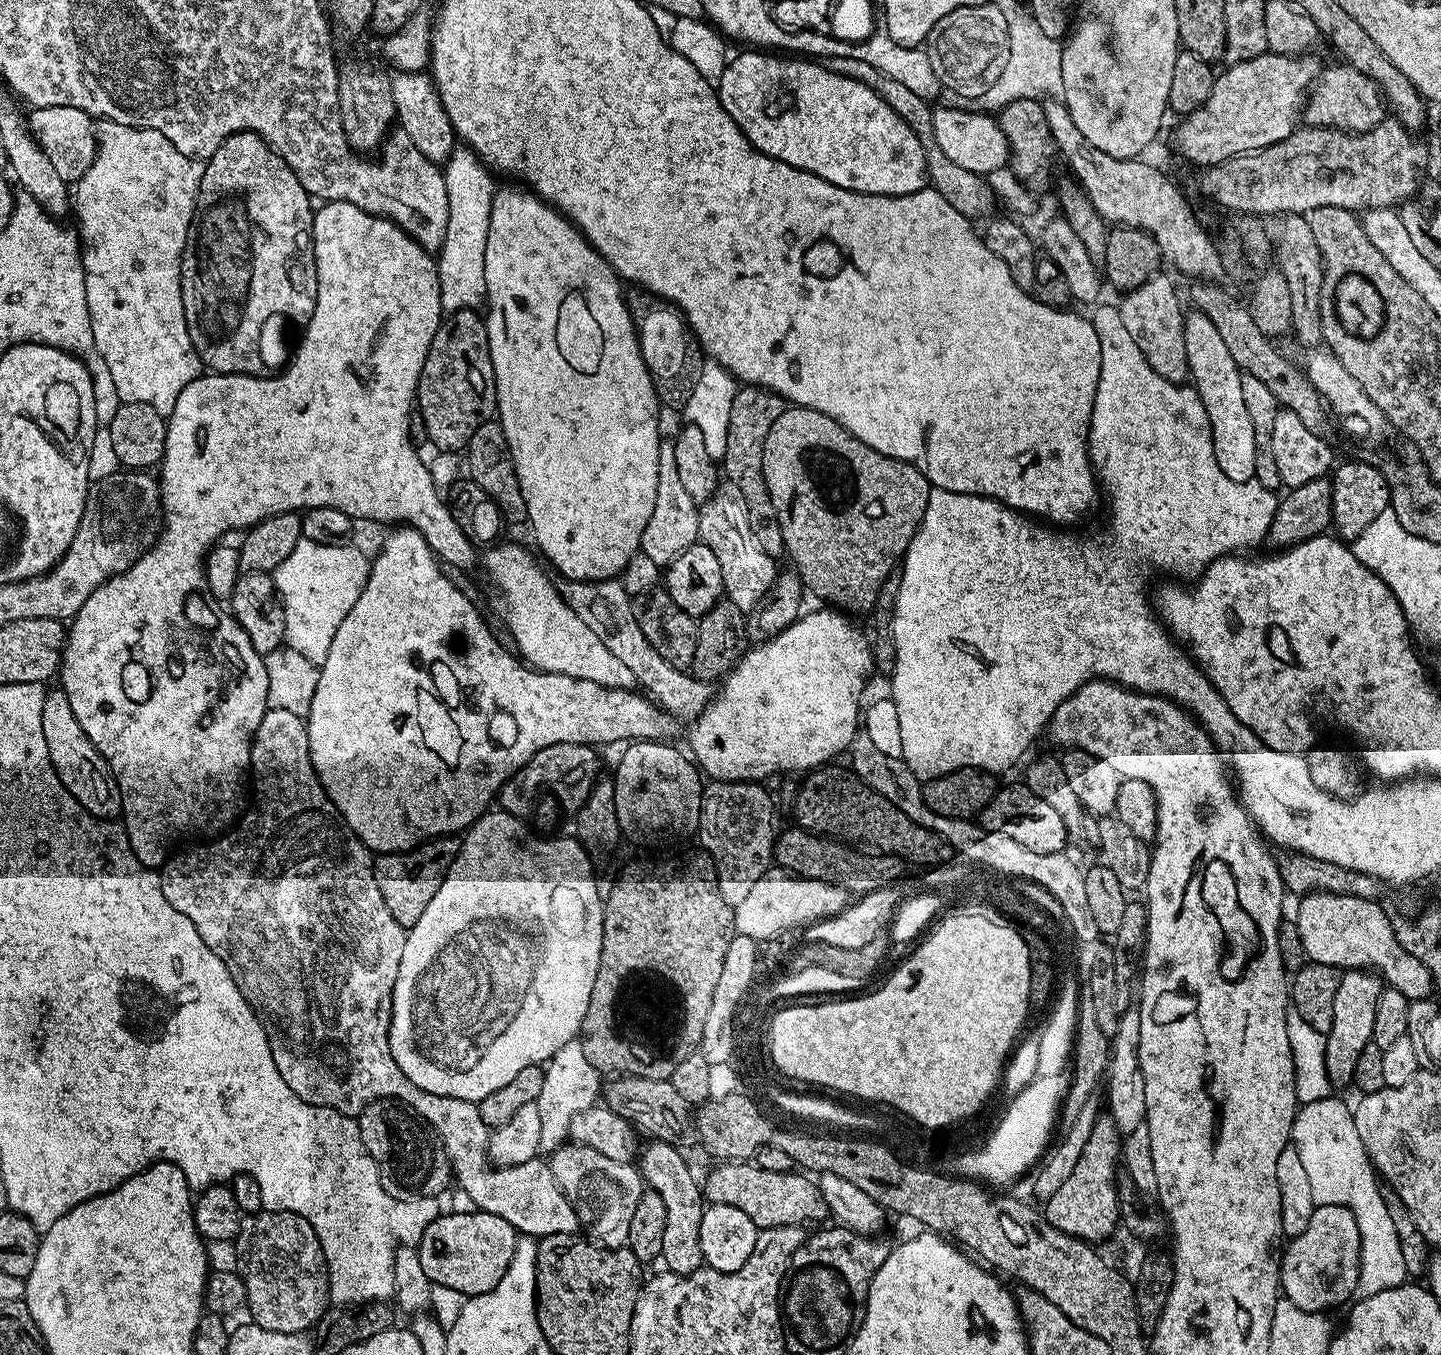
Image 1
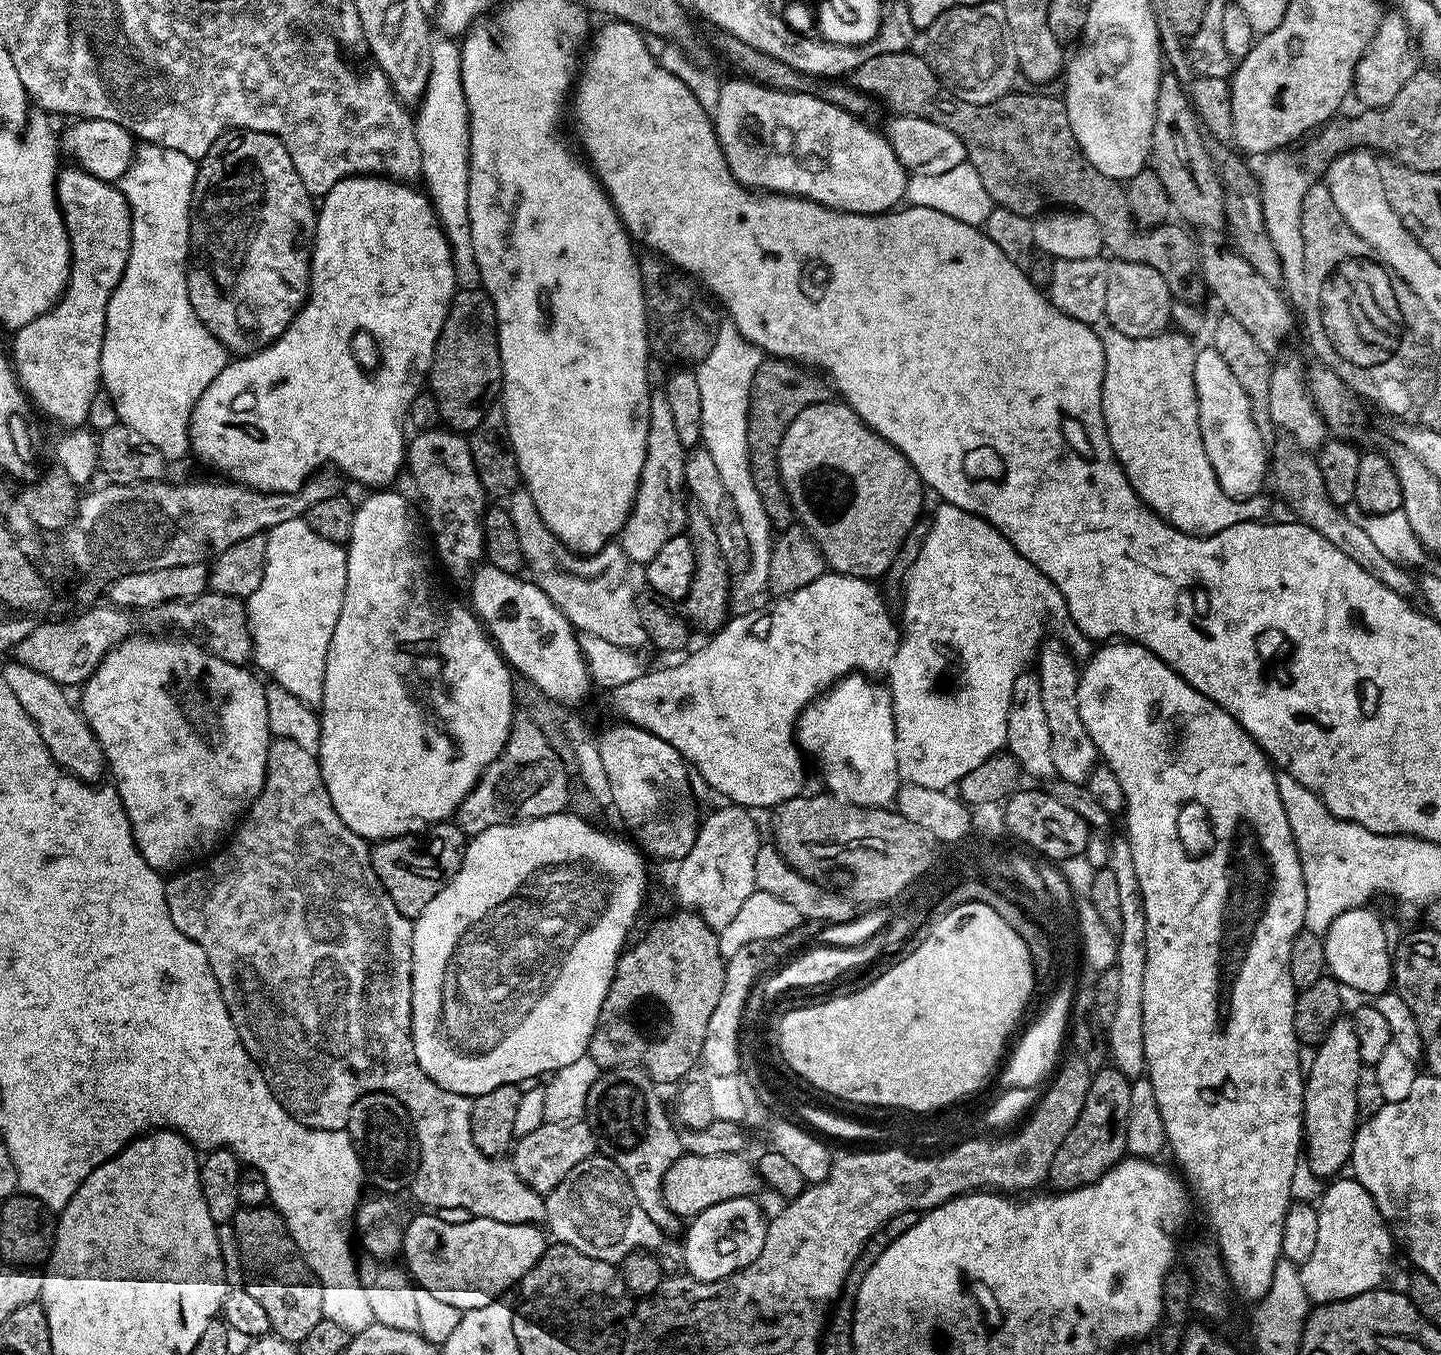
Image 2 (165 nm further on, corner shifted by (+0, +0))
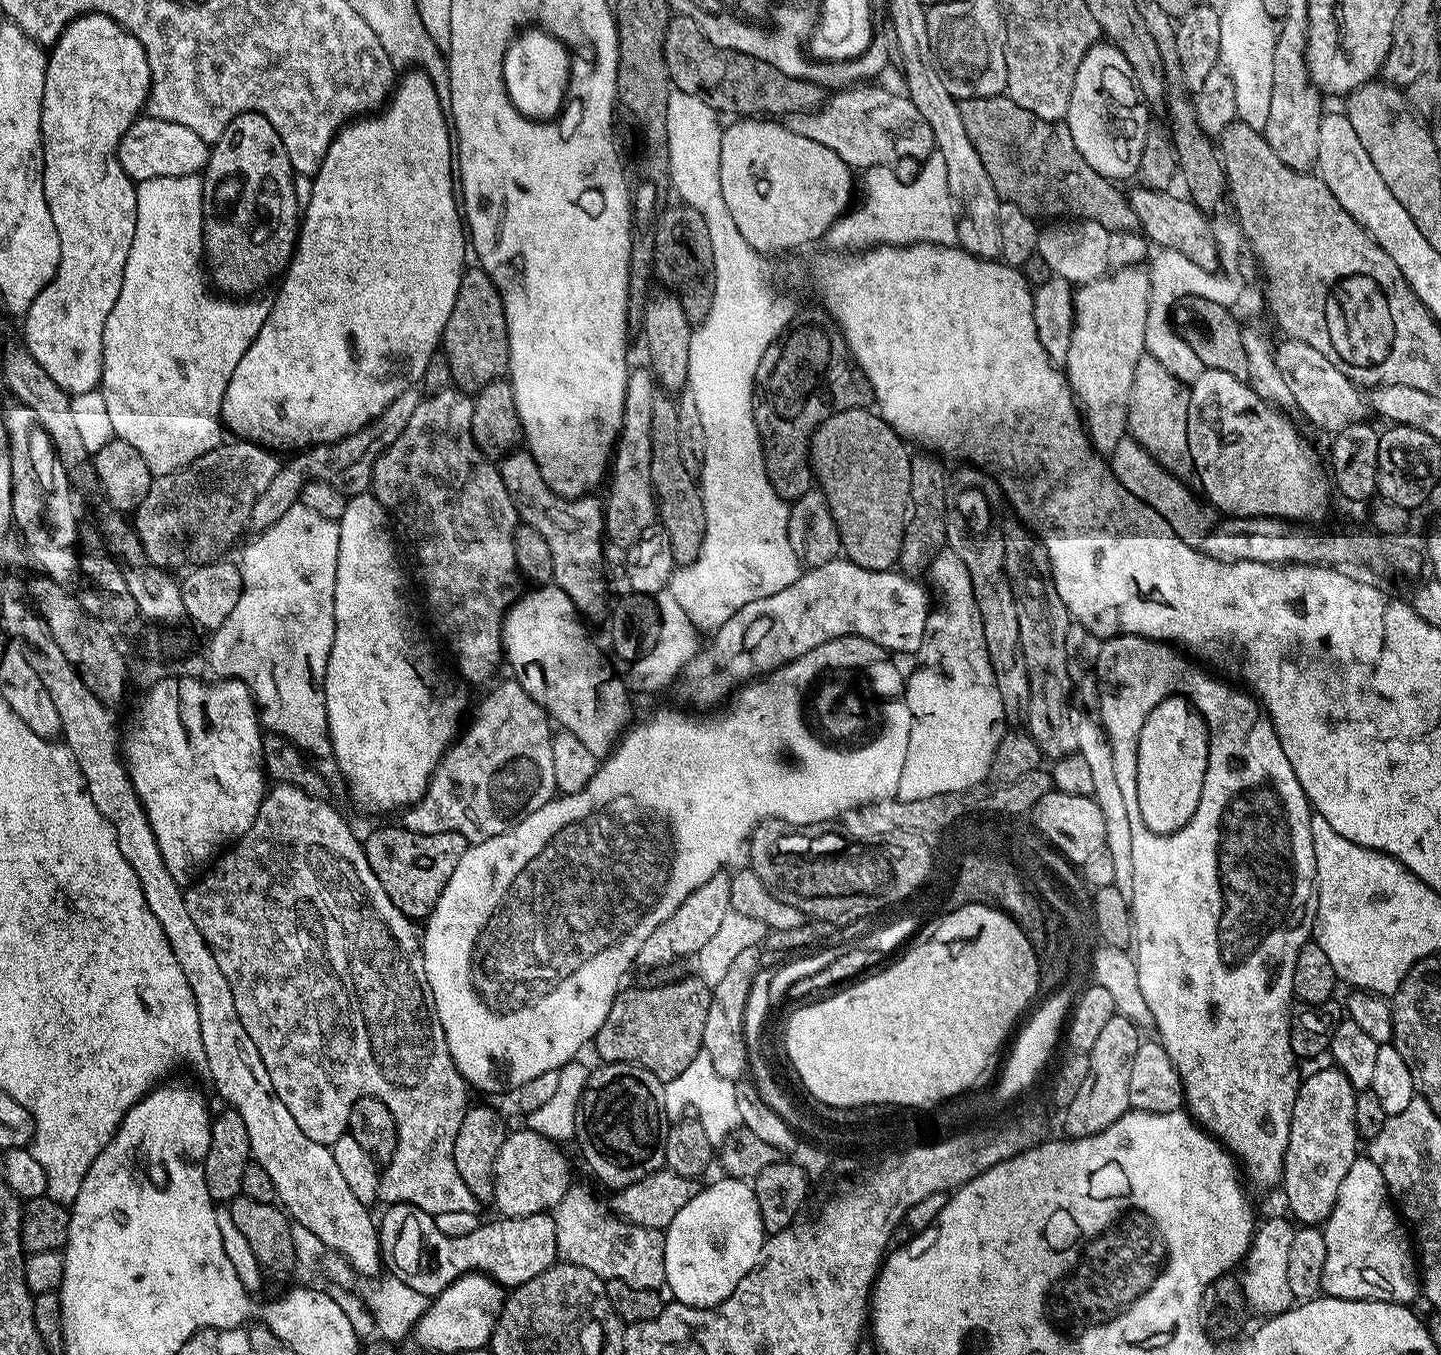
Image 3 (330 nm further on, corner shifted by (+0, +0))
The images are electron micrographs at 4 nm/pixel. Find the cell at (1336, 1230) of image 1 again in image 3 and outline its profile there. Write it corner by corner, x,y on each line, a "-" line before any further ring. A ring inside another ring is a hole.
1357,1158
1346,1178
1342,1178
1334,1210
1322,1228
1328,1247
1320,1283
1323,1295
1343,1300
1381,1300
1387,1304
1411,1305
1412,1299
1421,1295
1422,1280
1409,1233
1406,1228
1404,1233
1403,1227
1388,1195
1382,1170
1378,1170
1371,1158

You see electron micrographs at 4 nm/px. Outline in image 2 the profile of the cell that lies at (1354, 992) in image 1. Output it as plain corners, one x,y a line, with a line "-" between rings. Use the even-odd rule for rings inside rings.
1341,1018
1330,1026
1326,1038
1321,1044
1315,1045
1316,1057
1310,1072
1304,1081
1304,1135
1306,1145
1306,1160
1308,1168
1316,1176
1335,1177
1345,1171
1346,1165
1352,1159
1352,1143
1356,1137
1358,1127
1358,1113
1356,1110
1356,1091
1358,1090
1358,1074
1362,1061
1358,1054
1358,1034
1354,1030
1351,1019

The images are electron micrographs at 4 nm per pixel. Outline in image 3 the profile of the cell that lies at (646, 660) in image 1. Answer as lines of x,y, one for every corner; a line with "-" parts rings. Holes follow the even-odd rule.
517,450
508,453
498,464
500,476
506,490
516,507
517,517
523,523
534,526
546,538
550,546
550,558
554,558
555,587
563,590
574,602
576,611
588,616
600,616
609,607
609,581
606,579
604,566
604,548
600,539
605,539
604,510
605,505
595,500
595,495
585,494
575,498
559,496
548,485
546,478
538,470
531,452

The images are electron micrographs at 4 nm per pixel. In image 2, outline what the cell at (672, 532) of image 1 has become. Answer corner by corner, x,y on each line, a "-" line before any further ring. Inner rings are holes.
663,391
652,393
650,402
650,434
646,434
646,462
638,482
632,512
620,531
618,543
629,561
648,565
650,558
670,542
670,538
681,535
688,522
686,485
684,482
684,457
686,449
678,442
670,402
666,402
-
685,496
685,500
684,500

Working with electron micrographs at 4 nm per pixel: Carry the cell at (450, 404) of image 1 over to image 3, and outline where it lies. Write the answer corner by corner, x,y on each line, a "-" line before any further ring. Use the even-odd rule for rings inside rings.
479,266
461,272
458,298
446,321
442,341
444,357
450,362
452,384
469,394
481,392
487,384
501,379
508,370
508,327
502,298
494,282

